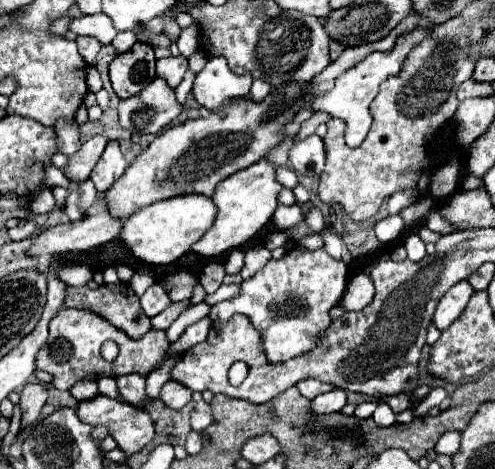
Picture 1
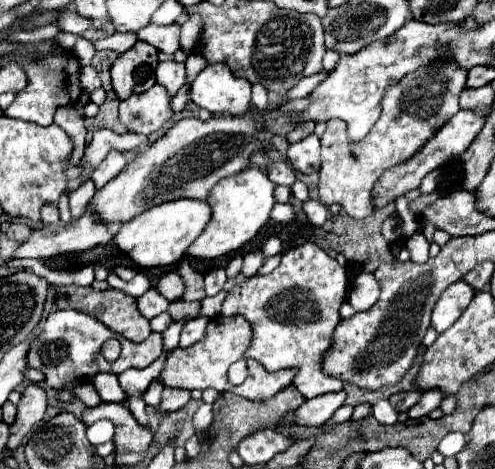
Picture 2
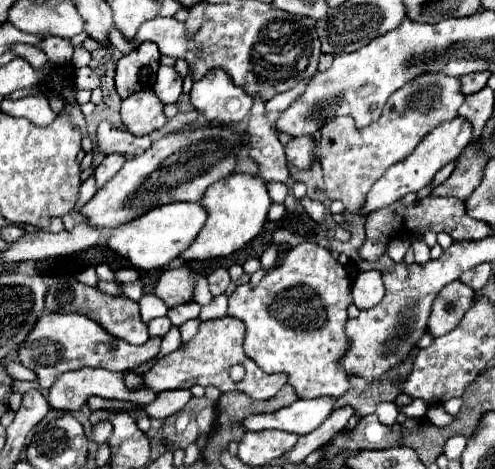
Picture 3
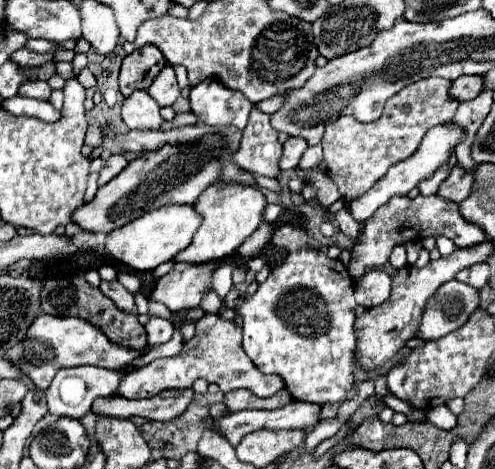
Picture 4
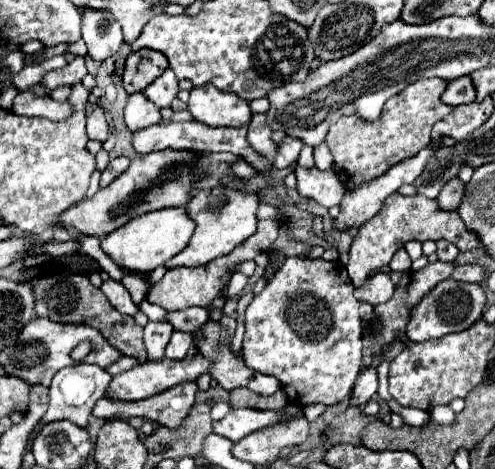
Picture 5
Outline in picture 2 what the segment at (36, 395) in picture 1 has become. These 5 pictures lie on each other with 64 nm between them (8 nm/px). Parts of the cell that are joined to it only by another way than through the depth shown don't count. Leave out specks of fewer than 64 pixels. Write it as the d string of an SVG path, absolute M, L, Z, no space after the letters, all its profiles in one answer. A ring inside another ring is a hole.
M38 384L26 386L26 390L22 392L22 400L18 404L16 422L10 428L10 438L8 438L10 450L22 444L22 438L32 430L34 424L38 424L44 418L44 412L46 412L46 390Z

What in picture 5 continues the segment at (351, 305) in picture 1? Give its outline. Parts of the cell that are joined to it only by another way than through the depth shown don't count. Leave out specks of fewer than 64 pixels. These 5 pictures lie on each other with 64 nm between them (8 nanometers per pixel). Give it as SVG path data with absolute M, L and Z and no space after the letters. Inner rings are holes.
M376 272L362 286L354 290L354 296L358 302L368 302L372 306L378 306L388 302L392 298L392 292L394 292L394 284L390 276L384 272Z

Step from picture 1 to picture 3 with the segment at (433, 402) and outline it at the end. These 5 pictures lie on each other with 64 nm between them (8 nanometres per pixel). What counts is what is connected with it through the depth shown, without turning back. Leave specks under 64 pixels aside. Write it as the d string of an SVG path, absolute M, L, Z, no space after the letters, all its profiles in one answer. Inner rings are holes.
M416 398L410 406L404 406L404 408L398 408L400 412L404 412L408 418L424 418L426 416L426 410L428 410L428 402L426 400L420 400Z

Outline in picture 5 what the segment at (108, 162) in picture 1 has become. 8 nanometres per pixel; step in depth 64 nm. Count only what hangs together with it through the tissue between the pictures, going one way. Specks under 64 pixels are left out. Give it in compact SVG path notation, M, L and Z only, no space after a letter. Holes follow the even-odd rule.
M124 156L114 158L114 160L108 164L108 168L102 172L100 186L108 186L114 178L118 178L118 176L128 168L128 164L130 164L130 160L128 160L128 158L124 158Z

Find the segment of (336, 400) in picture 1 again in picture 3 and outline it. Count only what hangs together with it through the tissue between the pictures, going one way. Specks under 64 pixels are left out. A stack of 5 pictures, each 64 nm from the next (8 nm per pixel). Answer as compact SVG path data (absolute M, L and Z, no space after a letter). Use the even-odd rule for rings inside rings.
M320 396L316 400L298 400L288 408L278 410L276 414L250 414L244 418L246 430L286 430L294 434L308 434L316 430L334 410L336 398Z

